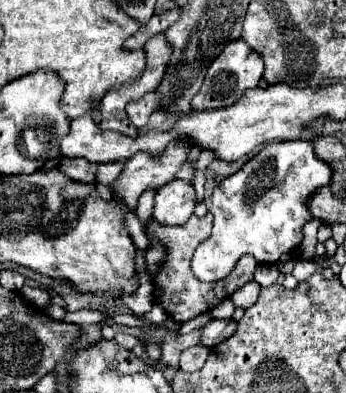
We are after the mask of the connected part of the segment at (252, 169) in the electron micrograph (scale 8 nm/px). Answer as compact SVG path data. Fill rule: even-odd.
M312 140L266 144L236 174L216 186L212 194L214 228L192 256L194 276L216 282L230 274L242 254L252 254L260 264L274 264L282 254L294 252L302 242L304 224L312 218L306 200L330 180L330 164L314 154Z

